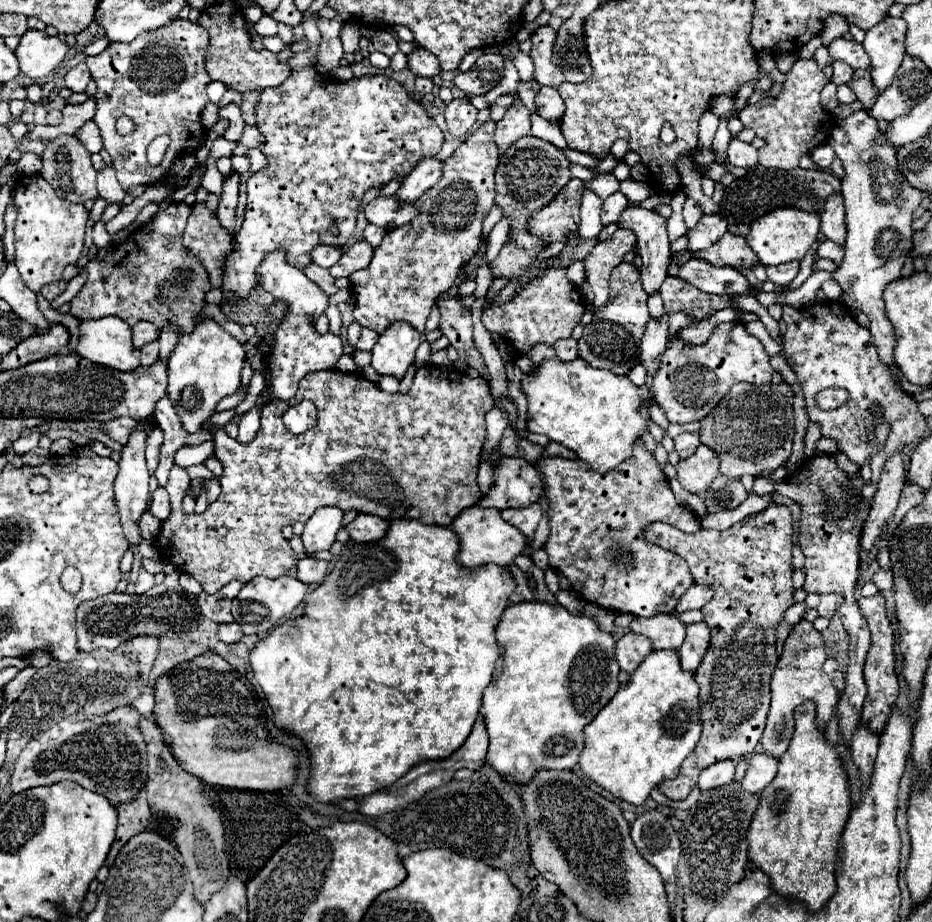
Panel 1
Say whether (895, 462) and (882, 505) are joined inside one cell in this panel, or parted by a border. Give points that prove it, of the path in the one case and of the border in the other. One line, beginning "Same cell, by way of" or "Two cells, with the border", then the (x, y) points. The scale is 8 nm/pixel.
Same cell, by way of (893, 484)

